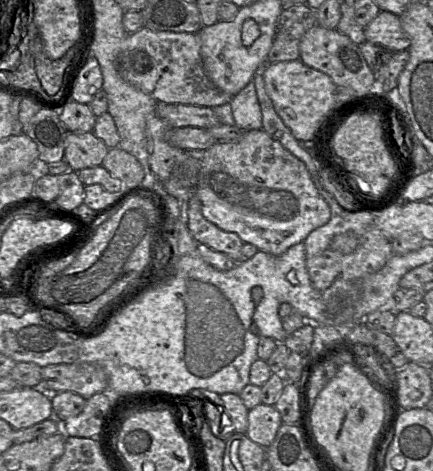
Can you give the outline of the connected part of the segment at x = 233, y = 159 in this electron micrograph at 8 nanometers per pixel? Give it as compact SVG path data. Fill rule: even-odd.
M263 129L246 131L237 141L217 142L203 151L195 193L208 221L272 255L304 242L311 231L325 225L331 216L330 207L315 187L306 165Z

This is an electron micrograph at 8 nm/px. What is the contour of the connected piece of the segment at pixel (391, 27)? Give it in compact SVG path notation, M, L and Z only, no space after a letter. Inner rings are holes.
M381 10L364 28L364 34L368 42L394 52L408 50L411 43L400 16L385 10Z

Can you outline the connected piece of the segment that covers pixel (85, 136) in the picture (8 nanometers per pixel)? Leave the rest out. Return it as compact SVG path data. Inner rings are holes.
M68 132L65 138L64 161L71 170L101 166L109 148L93 132Z

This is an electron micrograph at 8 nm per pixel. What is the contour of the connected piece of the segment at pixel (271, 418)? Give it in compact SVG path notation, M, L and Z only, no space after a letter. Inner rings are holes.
M260 403L248 411L246 435L263 448L268 448L274 441L282 424L282 418L274 405Z

